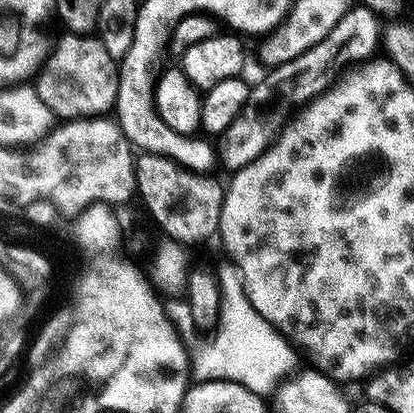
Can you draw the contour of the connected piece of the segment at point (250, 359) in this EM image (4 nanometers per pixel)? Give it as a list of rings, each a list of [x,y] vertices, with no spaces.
[[[233,282],[228,288],[225,284],[220,285],[219,320],[213,337],[215,339],[207,350],[207,366],[211,369],[212,379],[236,382],[255,394],[267,396],[283,378],[296,369],[296,351],[292,343],[270,322],[266,322],[257,308],[253,308],[242,283]]]

